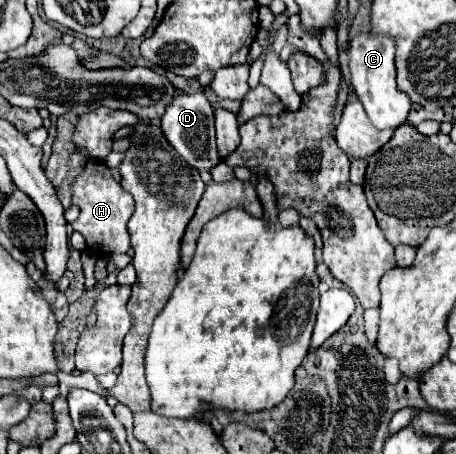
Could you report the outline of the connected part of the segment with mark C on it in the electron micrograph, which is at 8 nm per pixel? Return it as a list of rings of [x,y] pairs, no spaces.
[[[360,33],[350,43],[350,83],[376,129],[398,129],[410,113],[410,97],[396,87],[394,41],[388,35]]]

